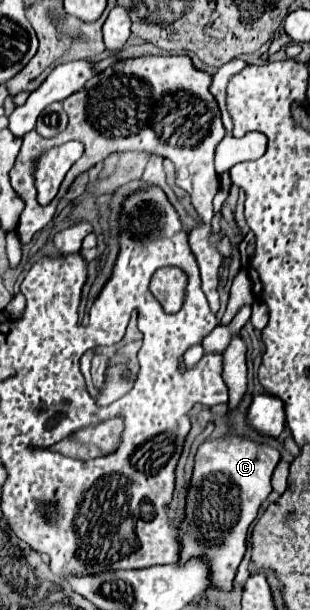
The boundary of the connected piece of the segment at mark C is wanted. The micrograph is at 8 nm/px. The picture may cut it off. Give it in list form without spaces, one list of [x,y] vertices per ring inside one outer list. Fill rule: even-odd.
[[[232,433],[222,439],[208,439],[200,445],[186,501],[186,519],[180,527],[180,559],[208,559],[212,565],[212,587],[224,591],[232,589],[232,579],[246,551],[248,527],[272,491],[270,477],[278,461],[278,449]]]

